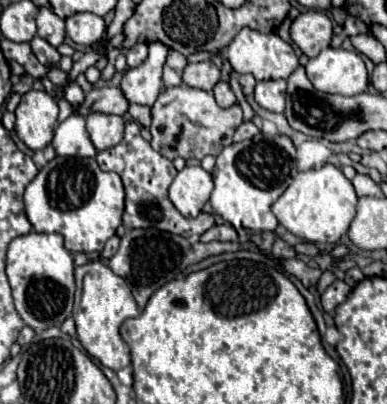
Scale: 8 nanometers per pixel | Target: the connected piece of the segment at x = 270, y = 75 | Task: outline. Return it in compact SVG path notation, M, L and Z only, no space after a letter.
M242 28L234 40L226 46L228 62L232 64L236 74L252 74L256 80L278 80L288 78L298 68L298 56L294 54L292 46L284 42L278 34L262 34L254 32L252 28Z

